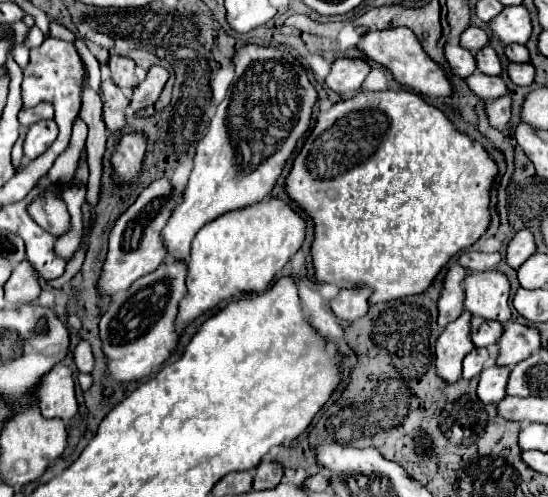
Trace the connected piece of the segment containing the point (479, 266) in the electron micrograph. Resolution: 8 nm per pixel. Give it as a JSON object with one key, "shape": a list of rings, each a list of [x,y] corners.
{"shape":[[[465,250],[459,254],[459,264],[473,270],[473,272],[485,272],[485,270],[495,270],[495,266],[501,262],[501,254],[493,252],[493,254],[485,254],[485,252],[473,252],[473,250]]]}

